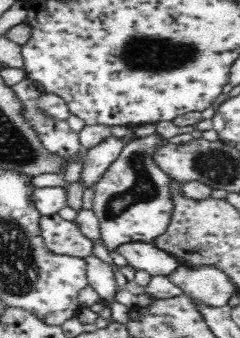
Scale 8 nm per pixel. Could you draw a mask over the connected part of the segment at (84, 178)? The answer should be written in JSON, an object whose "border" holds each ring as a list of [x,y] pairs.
{"border":[[[109,134],[107,139],[103,139],[101,143],[97,143],[95,147],[91,147],[88,151],[84,151],[86,159],[83,161],[83,169],[80,181],[83,187],[93,187],[102,173],[113,163],[121,151],[123,151],[123,139]]]}

